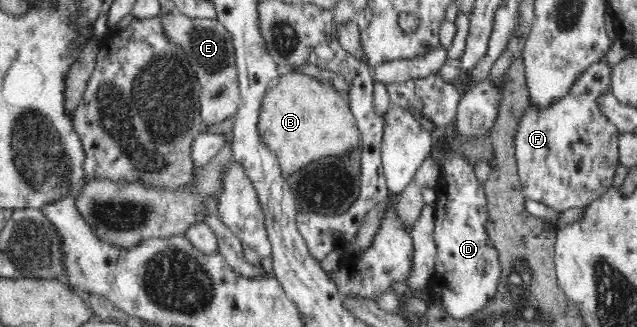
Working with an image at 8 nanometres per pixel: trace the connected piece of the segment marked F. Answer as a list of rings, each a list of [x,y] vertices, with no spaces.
[[[594,62],[572,84],[570,91],[552,103],[546,111],[537,111],[537,107],[528,105],[528,111],[519,121],[515,133],[515,158],[517,172],[525,199],[543,203],[562,213],[570,207],[591,207],[606,196],[608,189],[612,188],[612,179],[616,167],[620,165],[619,128],[615,126],[604,113],[600,112],[599,99],[608,92],[610,87],[610,64]]]

